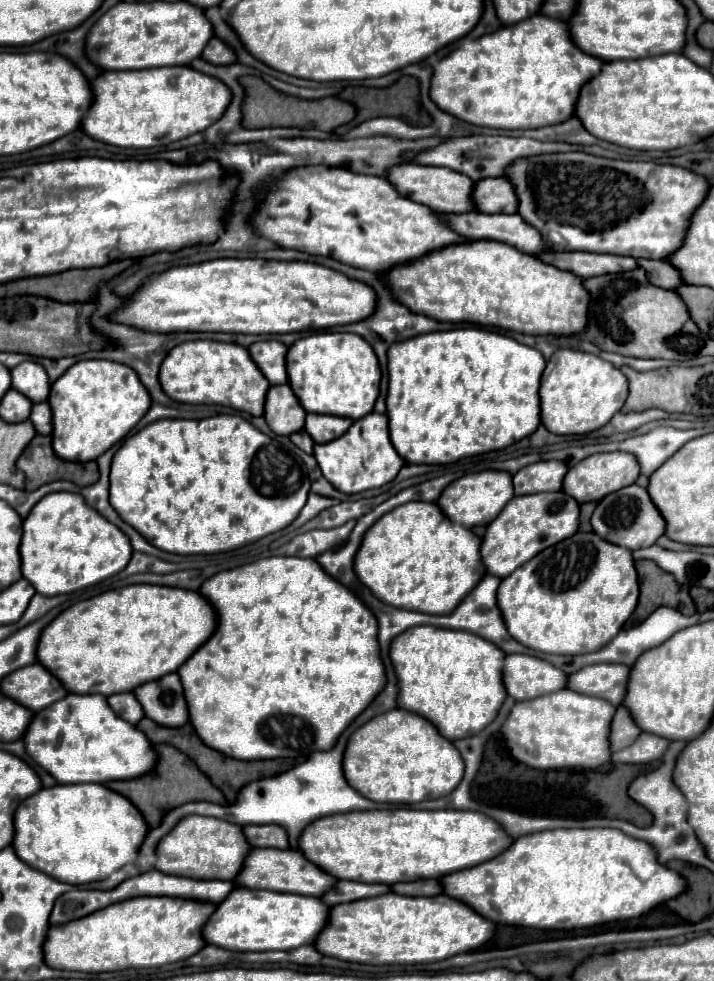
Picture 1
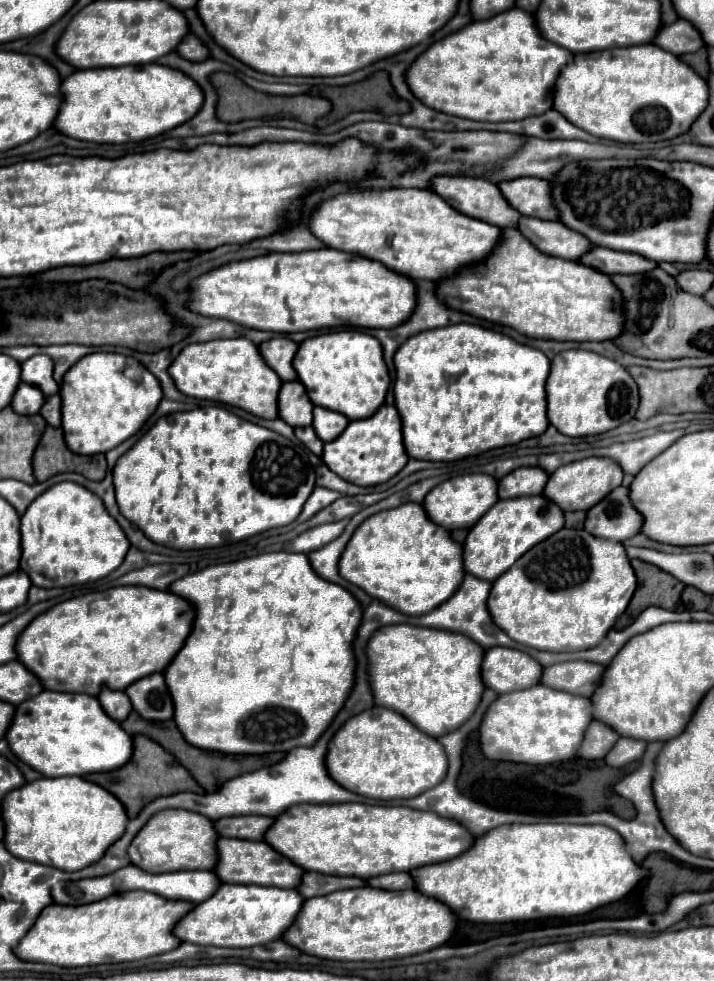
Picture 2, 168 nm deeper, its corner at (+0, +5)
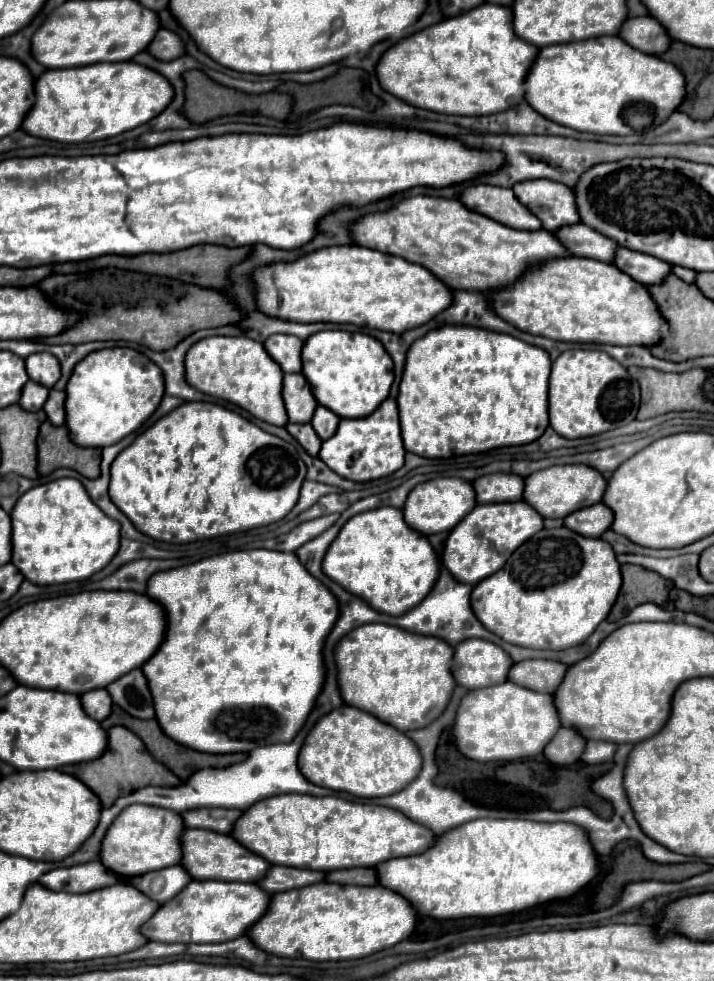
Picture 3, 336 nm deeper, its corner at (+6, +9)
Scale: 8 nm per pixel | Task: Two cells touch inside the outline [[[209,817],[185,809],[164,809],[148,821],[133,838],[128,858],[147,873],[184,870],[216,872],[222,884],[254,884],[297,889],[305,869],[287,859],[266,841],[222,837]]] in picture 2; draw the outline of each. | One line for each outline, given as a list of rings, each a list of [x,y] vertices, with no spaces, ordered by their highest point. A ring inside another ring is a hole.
[[[164,809],[148,821],[133,838],[128,858],[147,873],[169,873],[184,870],[212,871],[218,861],[217,841],[221,835],[209,817],[185,809]]]
[[[220,837],[217,841],[218,861],[214,872],[222,884],[254,884],[262,886],[297,889],[300,886],[305,869],[287,859],[266,841],[249,841]]]

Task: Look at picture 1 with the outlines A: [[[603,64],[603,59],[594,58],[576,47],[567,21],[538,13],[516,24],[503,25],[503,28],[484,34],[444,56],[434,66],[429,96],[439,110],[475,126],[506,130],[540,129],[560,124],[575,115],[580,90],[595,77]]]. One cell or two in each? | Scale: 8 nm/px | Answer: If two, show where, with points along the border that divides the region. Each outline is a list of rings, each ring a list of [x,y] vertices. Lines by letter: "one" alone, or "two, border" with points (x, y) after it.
A: one

